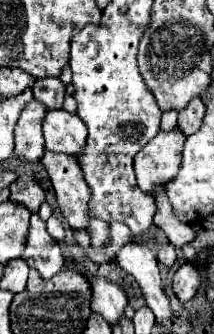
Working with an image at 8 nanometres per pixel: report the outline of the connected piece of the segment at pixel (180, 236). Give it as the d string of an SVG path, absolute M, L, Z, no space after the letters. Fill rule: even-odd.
M156 189L156 203L158 203L158 213L154 215L154 225L158 225L166 233L172 245L182 247L190 243L196 231L190 225L184 225L182 221L176 221L176 217L172 217L172 207L168 203L164 189Z

